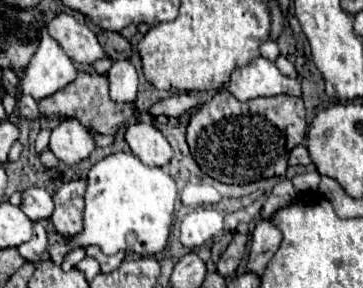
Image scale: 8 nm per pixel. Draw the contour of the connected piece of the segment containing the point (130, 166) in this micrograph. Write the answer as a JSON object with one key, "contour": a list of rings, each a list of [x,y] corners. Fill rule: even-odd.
{"contour":[[[117,152],[117,154],[111,154],[111,156],[103,158],[101,162],[97,162],[89,170],[87,182],[89,182],[89,186],[85,192],[85,218],[83,218],[85,230],[81,234],[73,236],[71,240],[49,246],[49,254],[55,264],[61,264],[63,258],[67,256],[67,252],[71,252],[75,248],[87,248],[91,244],[97,244],[103,250],[103,254],[107,254],[107,256],[117,254],[119,250],[135,252],[141,256],[153,256],[167,246],[169,228],[173,222],[173,206],[177,200],[177,186],[175,186],[175,180],[167,174],[167,170],[145,166],[137,156]]]}

